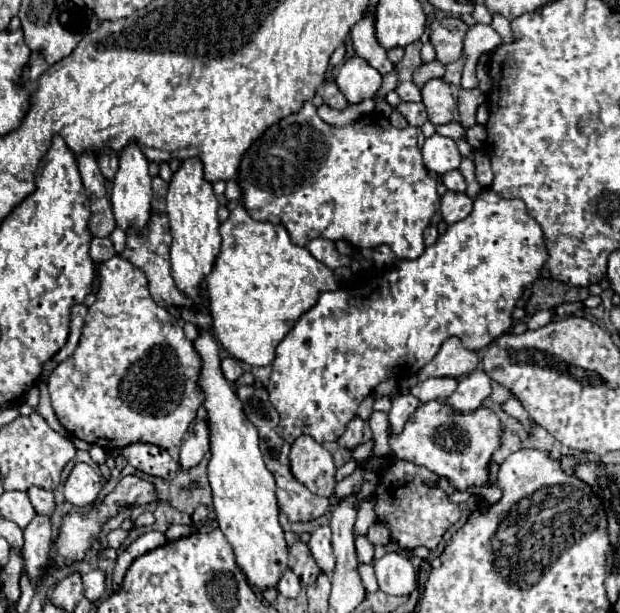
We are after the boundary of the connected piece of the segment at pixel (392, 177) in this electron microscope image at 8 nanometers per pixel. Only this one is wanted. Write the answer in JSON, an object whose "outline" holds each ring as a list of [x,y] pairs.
{"outline":[[[306,101],[298,113],[278,121],[252,143],[240,163],[238,183],[244,191],[246,211],[256,221],[282,223],[292,241],[302,247],[316,237],[344,239],[360,249],[388,245],[400,259],[414,259],[424,253],[422,233],[440,209],[436,181],[428,175],[416,145],[416,127],[396,129],[380,113],[370,113],[346,127],[332,127],[318,117],[312,101]]]}

